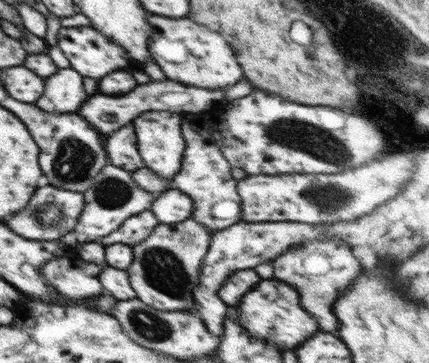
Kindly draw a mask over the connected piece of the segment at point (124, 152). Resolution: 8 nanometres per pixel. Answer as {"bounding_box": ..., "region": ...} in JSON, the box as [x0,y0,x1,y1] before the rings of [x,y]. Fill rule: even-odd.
{"bounding_box":[104,124,144,172],"region":[[[128,124],[123,129],[111,132],[104,136],[104,148],[108,163],[134,172],[144,166],[136,144],[136,133],[133,126]]]}

